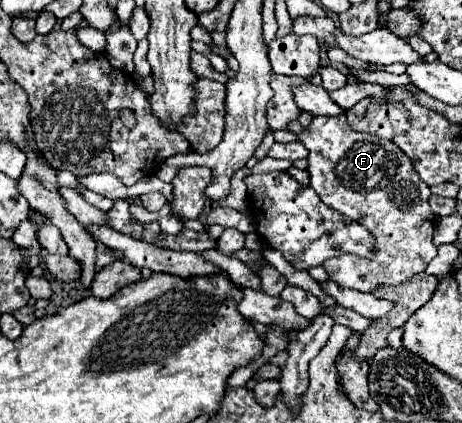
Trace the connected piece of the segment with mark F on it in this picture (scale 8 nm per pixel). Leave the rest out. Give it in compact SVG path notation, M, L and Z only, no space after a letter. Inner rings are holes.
M314 116L306 132L300 134L300 142L310 152L310 186L320 200L376 236L378 256L374 260L352 254L330 258L324 264L330 280L344 288L370 292L378 284L396 286L410 276L424 272L428 262L436 256L436 246L432 242L434 214L428 206L432 192L414 170L410 158L390 140L354 132L344 116Z

